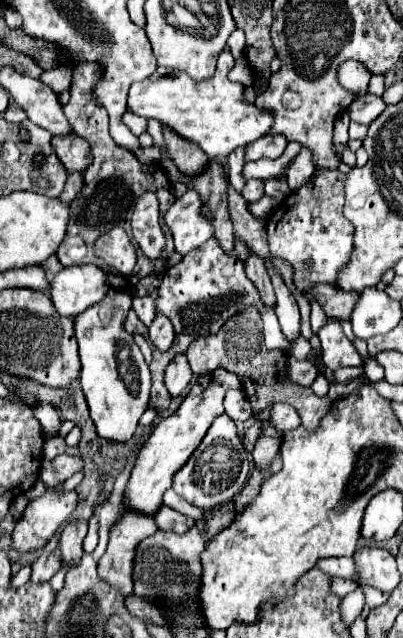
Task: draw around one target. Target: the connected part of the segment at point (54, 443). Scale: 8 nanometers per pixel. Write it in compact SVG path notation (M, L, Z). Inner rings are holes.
M51 438L51 440L45 440L43 454L44 458L51 460L60 454L73 454L73 456L77 456L79 450L77 448L69 448L65 444L64 438Z

